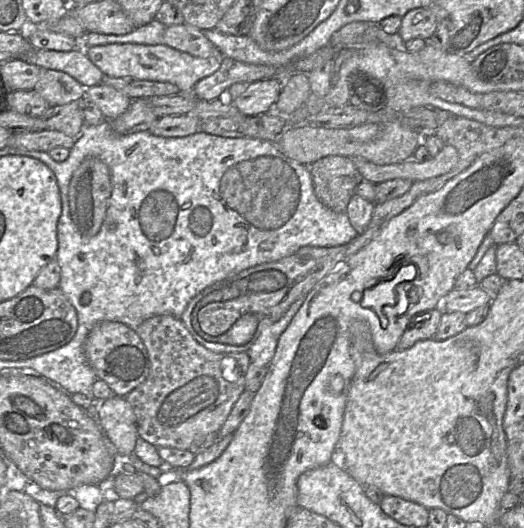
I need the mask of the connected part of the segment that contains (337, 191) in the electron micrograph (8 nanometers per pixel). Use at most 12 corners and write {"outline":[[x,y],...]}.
{"outline":[[347,156],[309,165],[314,193],[346,212],[363,180]]}

